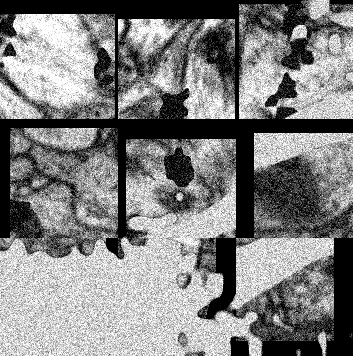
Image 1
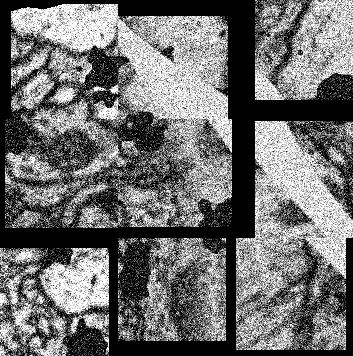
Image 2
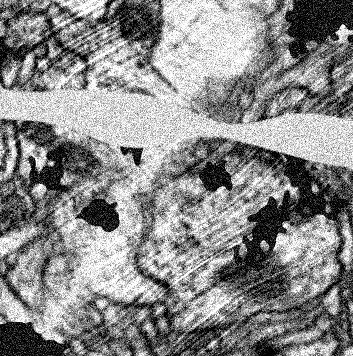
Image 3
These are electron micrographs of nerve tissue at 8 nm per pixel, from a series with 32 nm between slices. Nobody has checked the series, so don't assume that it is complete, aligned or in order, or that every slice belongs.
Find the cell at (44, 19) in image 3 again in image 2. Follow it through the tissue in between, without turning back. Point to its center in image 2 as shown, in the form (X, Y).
(33, 93)

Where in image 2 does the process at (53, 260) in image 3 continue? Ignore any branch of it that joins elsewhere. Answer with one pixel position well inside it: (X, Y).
(30, 290)

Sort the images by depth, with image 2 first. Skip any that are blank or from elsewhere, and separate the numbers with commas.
2, 1, 3

